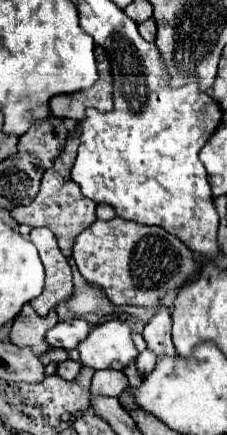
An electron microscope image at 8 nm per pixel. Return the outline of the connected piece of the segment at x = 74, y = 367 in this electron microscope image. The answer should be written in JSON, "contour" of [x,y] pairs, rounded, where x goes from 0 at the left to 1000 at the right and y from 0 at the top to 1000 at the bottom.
{"contour":[[[295,825],[295,830],[278,830],[278,834],[251,839],[251,862],[269,871],[286,871],[286,876],[330,876],[339,862],[348,862],[348,848],[357,848],[357,834]]]}

